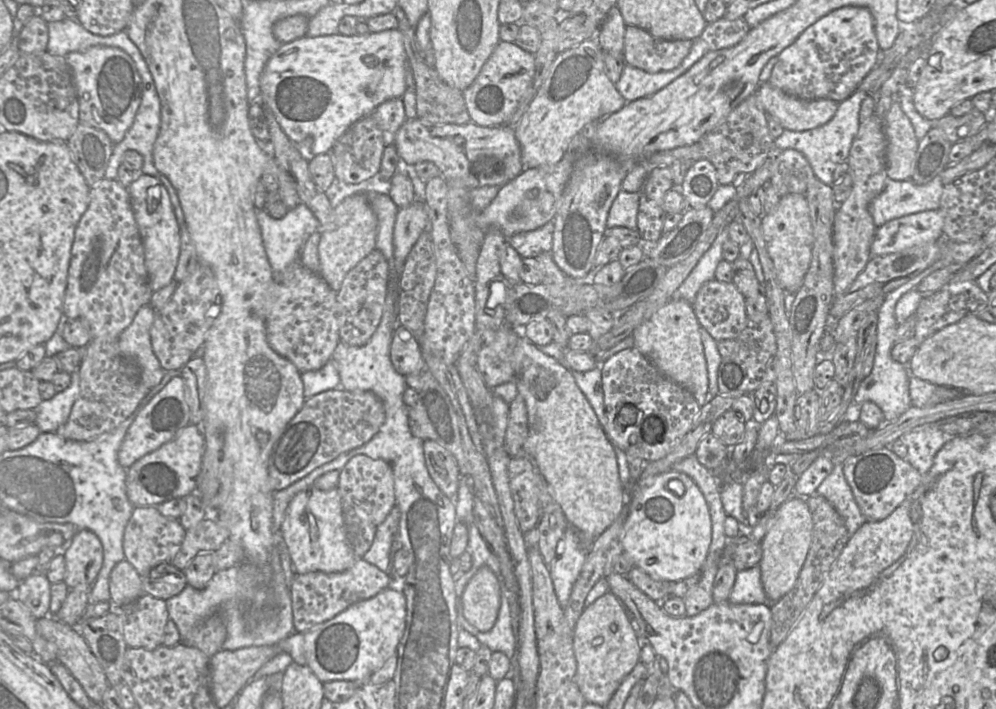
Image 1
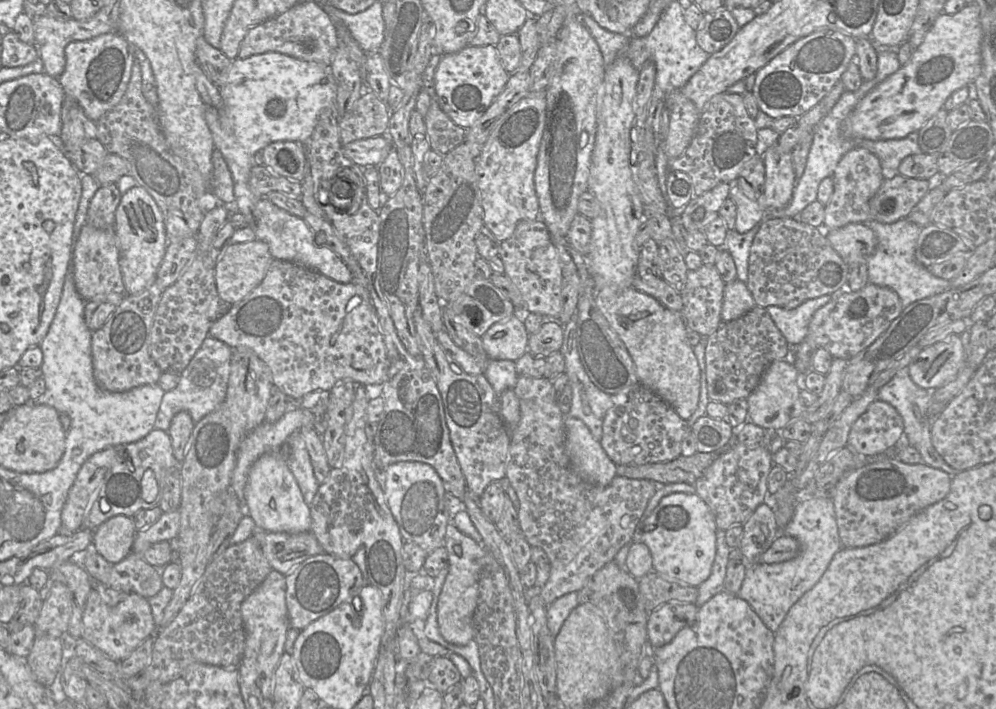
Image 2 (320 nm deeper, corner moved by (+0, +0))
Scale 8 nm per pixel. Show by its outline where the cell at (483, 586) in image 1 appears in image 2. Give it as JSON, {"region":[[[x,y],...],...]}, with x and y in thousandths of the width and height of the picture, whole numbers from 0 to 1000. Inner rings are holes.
{"region":[[[453,733],[449,740],[446,770],[450,780],[450,810],[440,843],[440,884],[448,904],[465,911],[476,903],[475,866],[480,849],[482,807],[486,784],[491,777],[485,767],[479,767],[462,750]]]}

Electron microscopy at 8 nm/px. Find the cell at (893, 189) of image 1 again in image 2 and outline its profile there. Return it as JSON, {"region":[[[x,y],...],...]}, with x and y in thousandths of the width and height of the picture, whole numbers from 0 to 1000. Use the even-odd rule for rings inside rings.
{"region":[[[911,307],[894,316],[880,310],[867,316],[870,316],[881,334],[880,351],[870,365],[872,399],[898,409],[905,423],[906,436],[921,423],[944,415],[956,406],[955,396],[938,389],[932,378],[920,367],[920,341],[927,320]]]}

